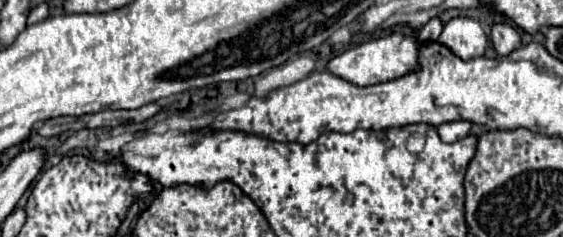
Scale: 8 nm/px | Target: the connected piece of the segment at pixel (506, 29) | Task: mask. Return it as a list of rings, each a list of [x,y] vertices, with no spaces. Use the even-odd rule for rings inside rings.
[[[494,23],[490,27],[490,39],[492,39],[492,45],[498,51],[498,55],[508,55],[510,51],[518,49],[518,45],[520,45],[518,31],[508,23]]]

